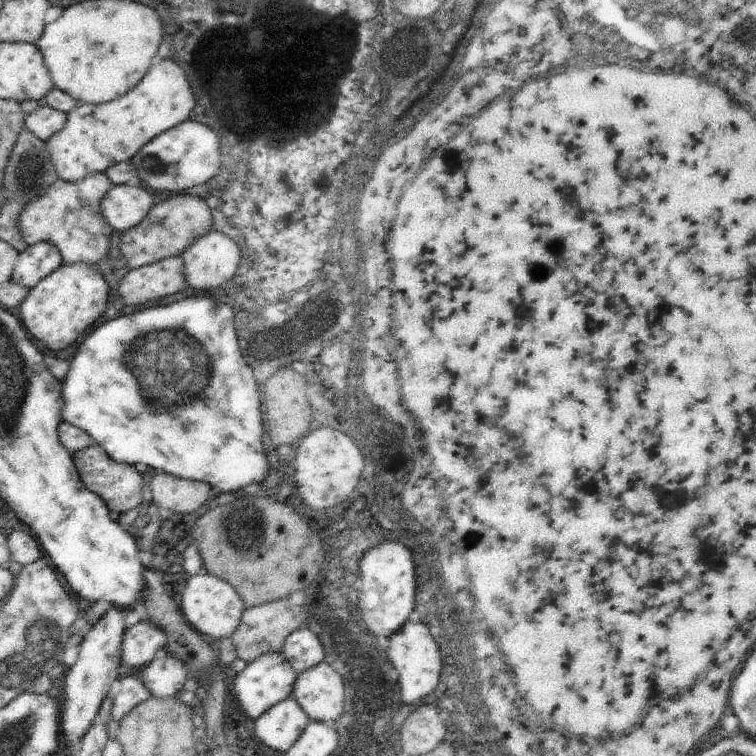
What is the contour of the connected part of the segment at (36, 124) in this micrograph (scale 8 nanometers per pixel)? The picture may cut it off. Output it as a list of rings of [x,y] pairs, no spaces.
[[[41,105],[34,112],[25,115],[24,128],[32,131],[40,140],[47,141],[64,128],[66,121],[67,113],[64,111]]]

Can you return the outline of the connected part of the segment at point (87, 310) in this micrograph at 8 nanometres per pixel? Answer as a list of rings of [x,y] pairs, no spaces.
[[[74,263],[70,266],[60,265],[52,274],[43,278],[34,288],[29,289],[28,296],[20,307],[21,323],[36,340],[44,342],[52,352],[60,352],[86,335],[86,330],[108,308],[108,282],[97,269],[86,263]]]

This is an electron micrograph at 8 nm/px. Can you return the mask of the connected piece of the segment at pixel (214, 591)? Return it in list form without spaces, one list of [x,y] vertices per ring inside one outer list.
[[[206,572],[191,576],[181,595],[183,598],[181,610],[184,620],[196,631],[208,634],[216,640],[231,637],[247,609],[244,601],[231,584]]]

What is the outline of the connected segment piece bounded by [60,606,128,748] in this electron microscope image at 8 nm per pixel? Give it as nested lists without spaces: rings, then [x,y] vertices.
[[[110,607],[101,618],[83,636],[78,646],[77,658],[70,661],[69,667],[63,675],[64,707],[61,716],[61,730],[68,748],[74,745],[90,730],[92,720],[96,718],[102,700],[112,686],[112,682],[118,679],[118,668],[121,666],[121,646],[126,630],[126,616],[128,610],[118,607]]]

